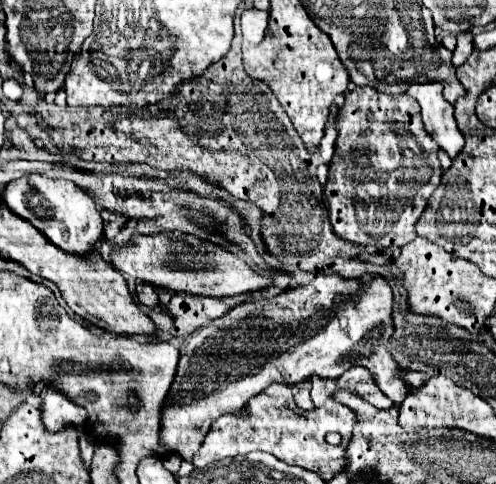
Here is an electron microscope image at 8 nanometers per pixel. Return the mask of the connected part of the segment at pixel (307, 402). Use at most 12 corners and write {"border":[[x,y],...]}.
{"border":[[308,388],[295,395],[296,405],[304,411],[313,411],[314,402]]}

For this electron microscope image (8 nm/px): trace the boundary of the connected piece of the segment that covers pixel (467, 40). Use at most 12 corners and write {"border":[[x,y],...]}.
{"border":[[458,34],[452,54],[454,66],[462,66],[472,54],[472,34]]}

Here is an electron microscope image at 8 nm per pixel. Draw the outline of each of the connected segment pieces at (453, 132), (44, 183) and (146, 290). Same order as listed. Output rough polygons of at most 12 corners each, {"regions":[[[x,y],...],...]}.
{"regions":[[[440,82],[410,84],[426,130],[454,158],[464,148]],[[26,172],[2,202],[66,252],[102,236],[90,194]],[[138,284],[138,302],[156,308],[160,304],[154,288]]]}

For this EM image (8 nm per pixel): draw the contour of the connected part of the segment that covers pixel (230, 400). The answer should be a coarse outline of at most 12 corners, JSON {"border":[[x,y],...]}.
{"border":[[318,274],[180,342],[162,444],[270,382],[370,368],[402,402],[384,276]]}

